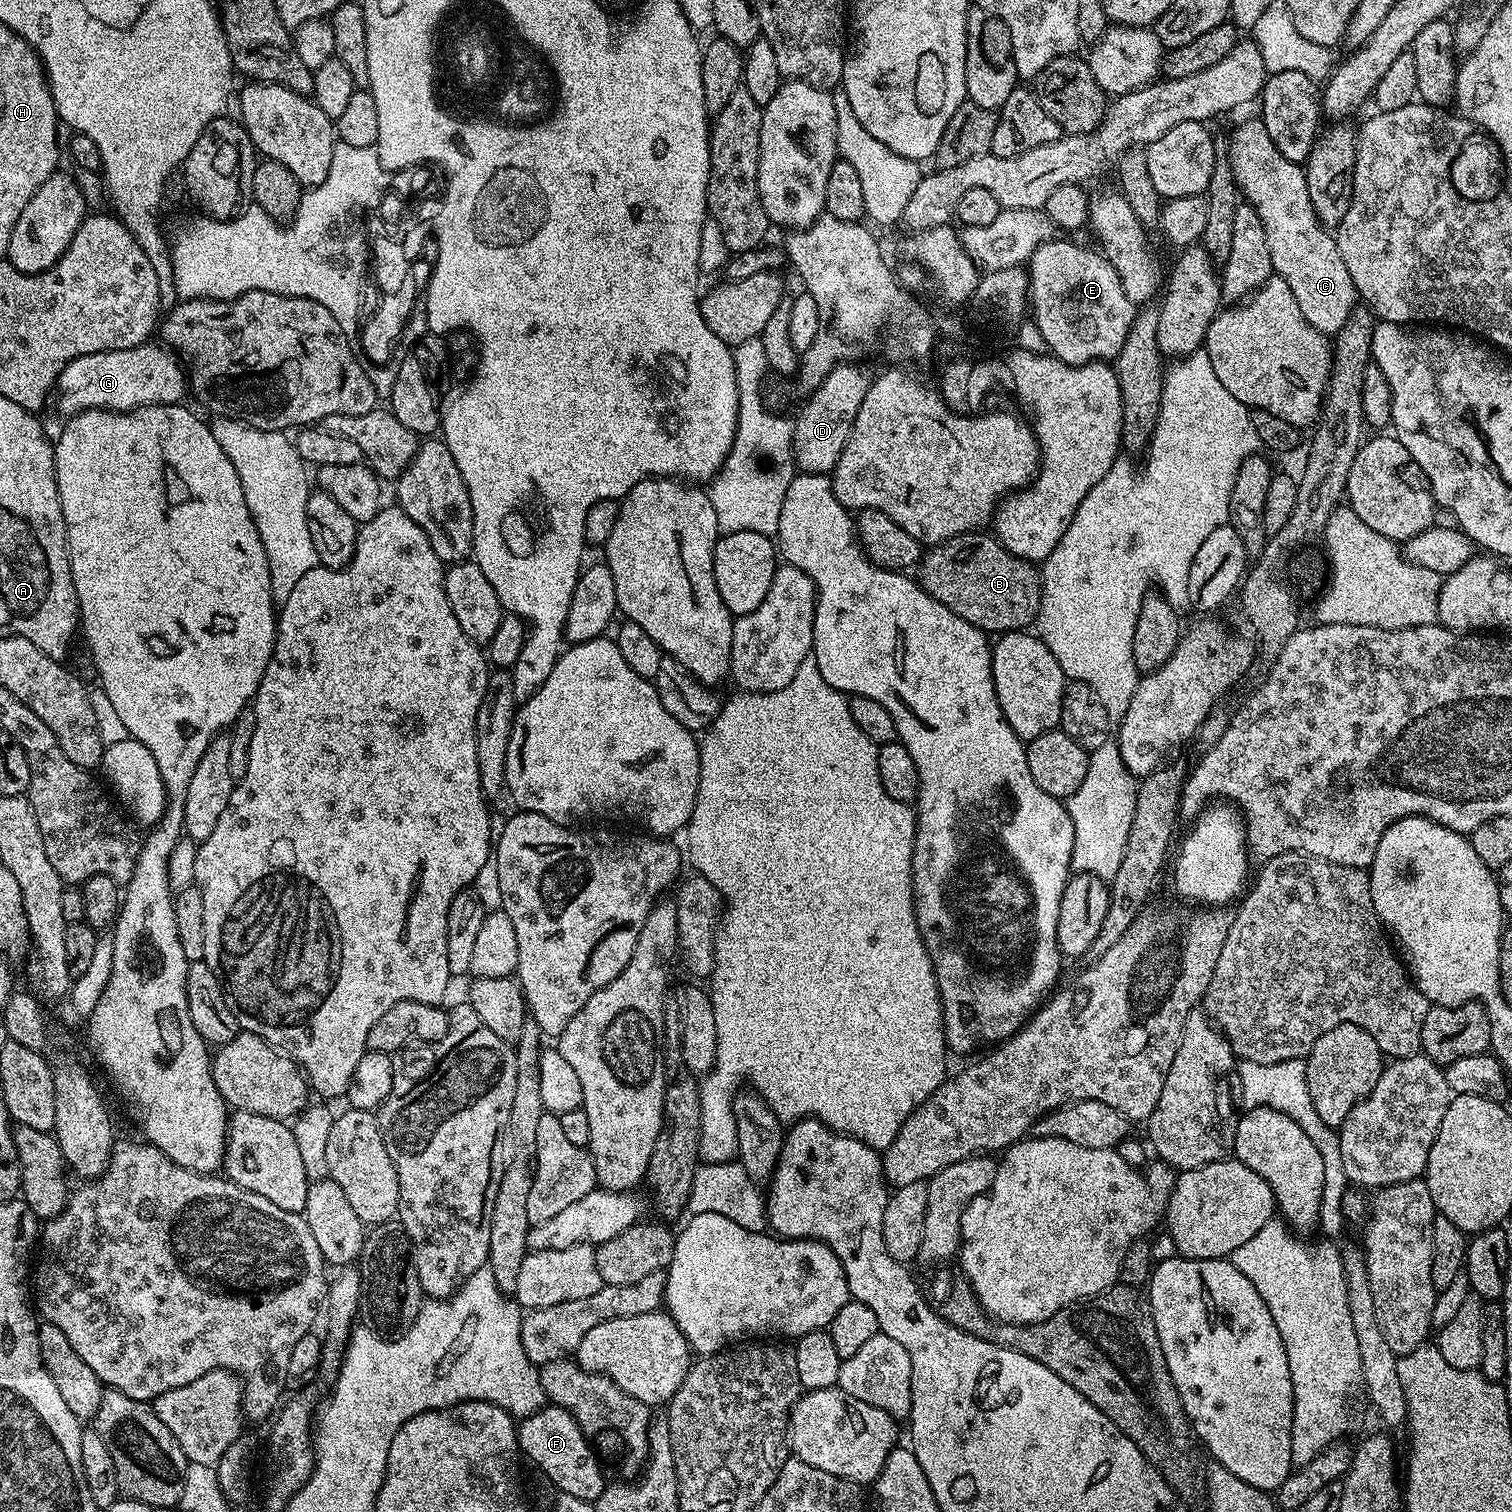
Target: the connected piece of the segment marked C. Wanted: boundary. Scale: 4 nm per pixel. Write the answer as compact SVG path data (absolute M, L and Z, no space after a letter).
M1263 119L1244 120L1232 132L1232 141L1228 144L1226 155L1228 165L1234 174L1234 182L1240 190L1241 197L1248 203L1262 220L1262 230L1266 232L1266 246L1270 246L1270 262L1275 275L1281 276L1294 293L1298 302L1298 310L1310 322L1314 330L1332 338L1348 324L1358 304L1356 287L1350 278L1350 270L1346 270L1346 262L1342 262L1342 254L1338 254L1336 237L1329 229L1324 228L1314 214L1314 206L1310 206L1310 190L1306 190L1304 169L1299 164L1291 164L1282 158L1274 142L1270 142L1270 134L1266 134Z

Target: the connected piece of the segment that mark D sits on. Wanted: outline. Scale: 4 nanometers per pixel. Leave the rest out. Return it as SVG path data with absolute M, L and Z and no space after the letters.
M849 362L838 365L815 390L807 393L804 409L800 417L795 417L792 426L792 459L795 467L800 472L819 472L821 474L831 473L832 467L838 462L842 450L846 446L846 438L850 438L850 430L854 426L854 418L858 418L858 406L866 398L866 390L870 383L870 376L860 369L861 365L856 362Z

